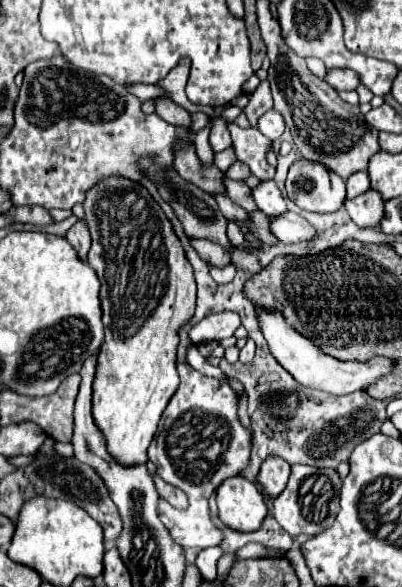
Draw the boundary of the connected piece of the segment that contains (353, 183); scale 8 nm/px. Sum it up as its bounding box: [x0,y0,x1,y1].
[346,171,370,199]

